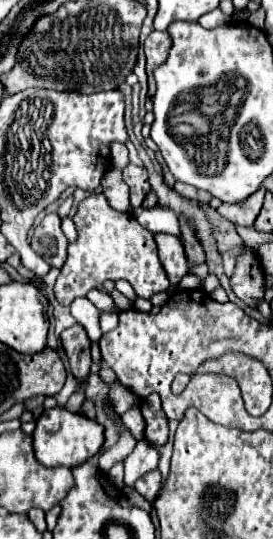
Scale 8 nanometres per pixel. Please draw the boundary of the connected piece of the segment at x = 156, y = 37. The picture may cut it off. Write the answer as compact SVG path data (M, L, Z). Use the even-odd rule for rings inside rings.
M153 31L147 39L145 39L145 57L147 57L147 75L149 75L149 99L145 103L147 111L153 109L153 95L155 95L155 79L153 79L153 69L163 65L167 61L167 53L169 53L169 45L171 45L171 37L167 31Z

